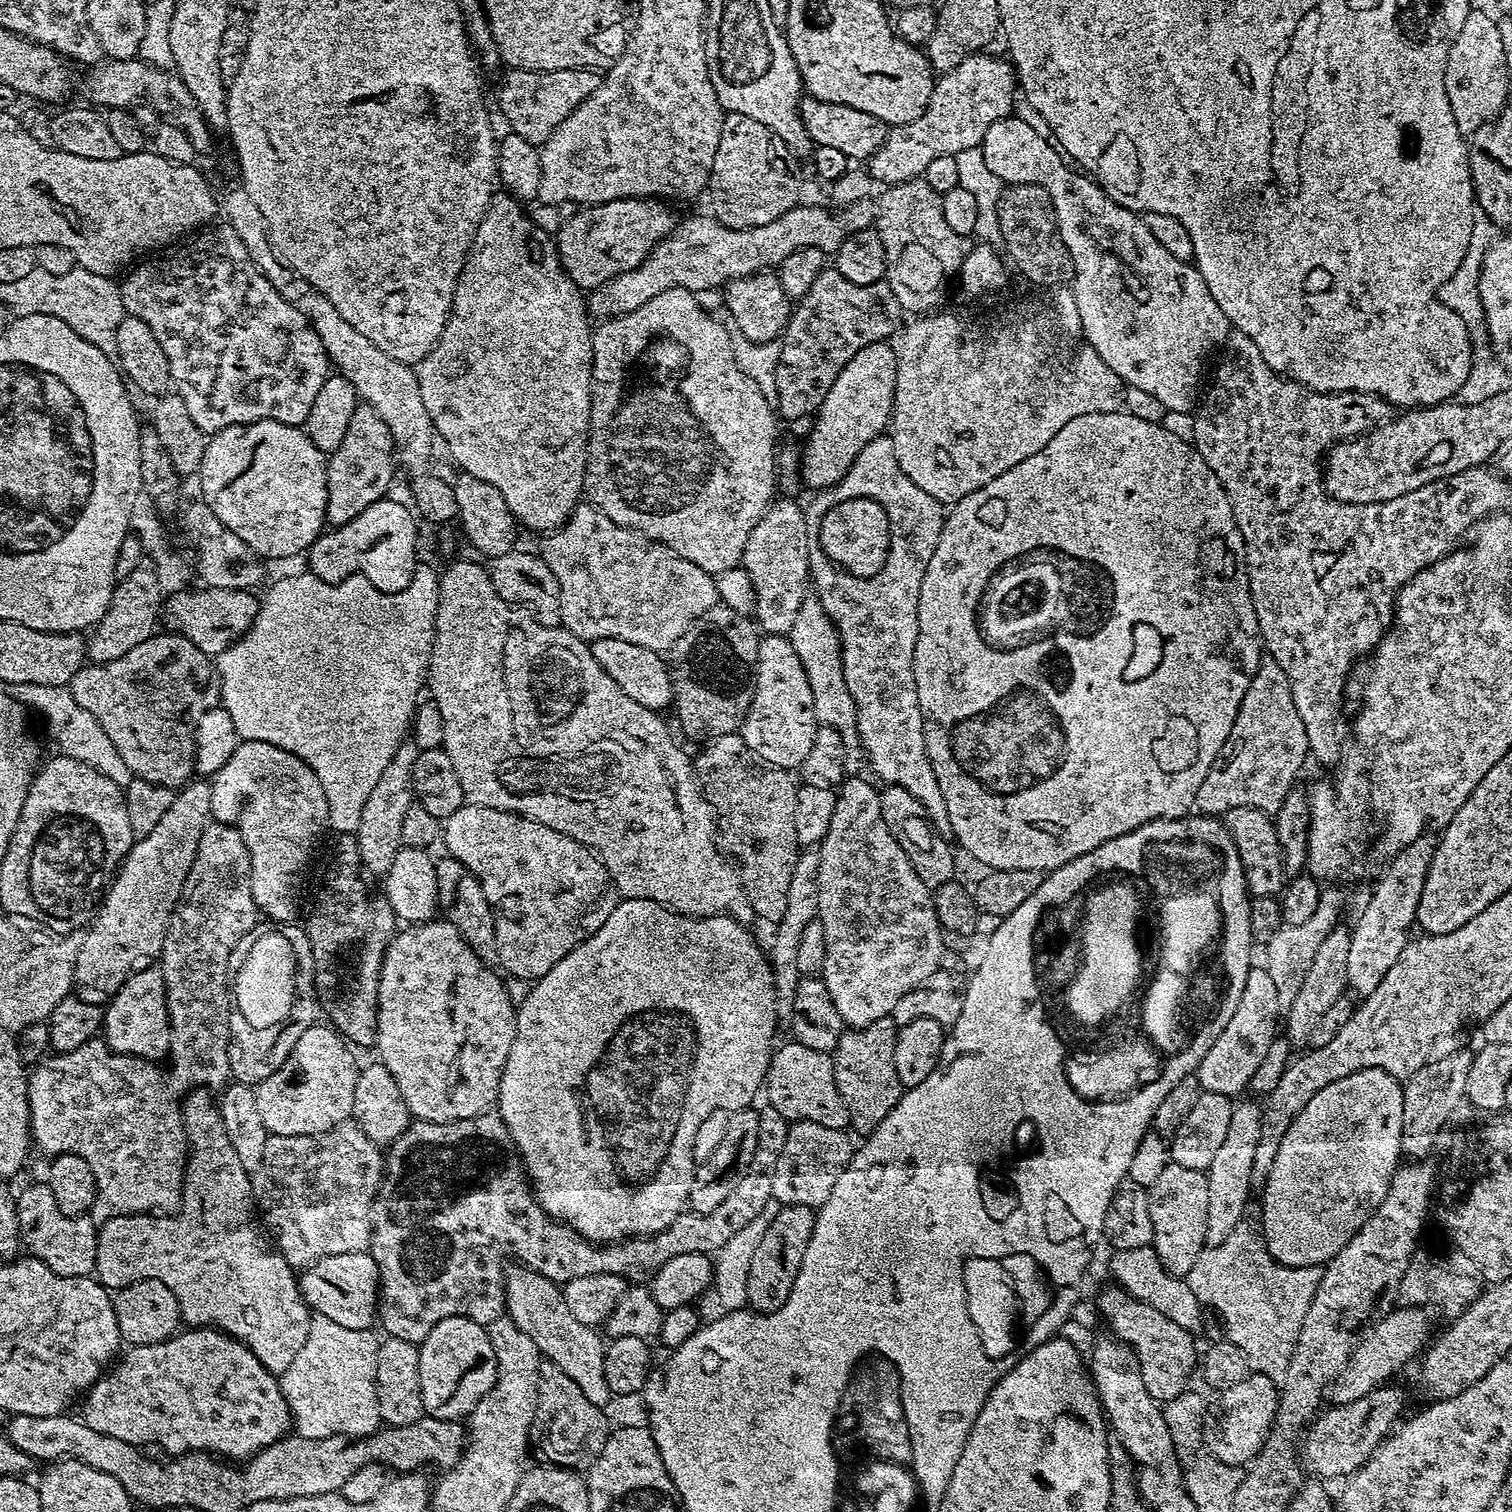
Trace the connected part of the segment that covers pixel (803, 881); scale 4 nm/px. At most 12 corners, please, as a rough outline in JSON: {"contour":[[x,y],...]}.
{"contour":[[820,849],[801,851],[774,925],[776,1018],[792,1019],[798,941],[818,916]]}

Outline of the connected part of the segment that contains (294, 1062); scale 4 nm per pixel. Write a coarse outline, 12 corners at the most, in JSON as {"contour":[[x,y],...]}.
{"contour":[[317,1022],[255,1085],[273,1136],[351,1117],[358,1063]]}

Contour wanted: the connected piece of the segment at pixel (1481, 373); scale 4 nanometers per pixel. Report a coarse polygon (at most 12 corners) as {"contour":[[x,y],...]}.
{"contour":[[1474,214],[1462,266],[1436,295],[1454,310],[1472,343],[1461,404],[1486,402],[1510,387],[1510,374],[1492,349],[1480,267],[1494,225]]}

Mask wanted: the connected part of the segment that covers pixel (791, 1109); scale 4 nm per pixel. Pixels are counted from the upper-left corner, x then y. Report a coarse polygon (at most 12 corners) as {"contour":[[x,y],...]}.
{"contour":[[787,1043],[762,1092],[790,1122],[847,1129],[831,1055]]}

